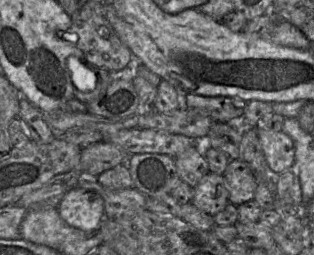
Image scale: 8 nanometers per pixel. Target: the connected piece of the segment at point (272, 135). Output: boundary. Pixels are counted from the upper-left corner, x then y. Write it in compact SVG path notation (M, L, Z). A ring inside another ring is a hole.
M255 128L268 168L276 175L291 170L295 161L292 139L282 131Z

